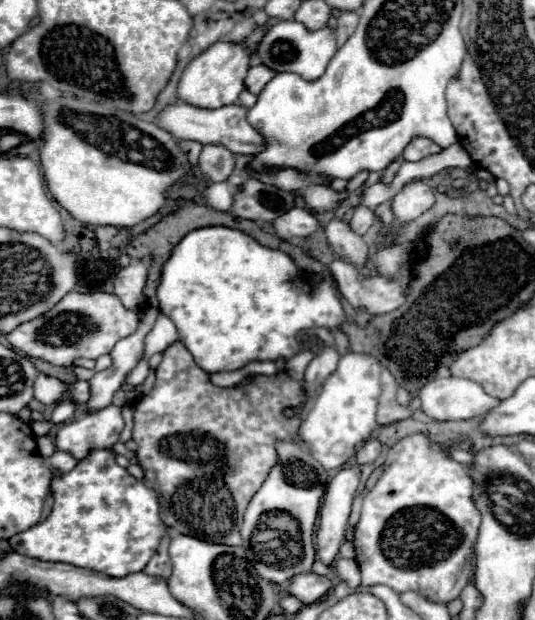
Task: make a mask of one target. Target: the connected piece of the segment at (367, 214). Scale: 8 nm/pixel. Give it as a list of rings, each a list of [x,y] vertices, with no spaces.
[[[356,206],[356,208],[354,208],[354,216],[352,216],[352,220],[350,220],[350,226],[352,226],[354,232],[366,234],[368,228],[374,224],[374,220],[376,220],[376,216],[374,216],[374,212],[372,212],[370,208],[366,208],[366,206]]]

